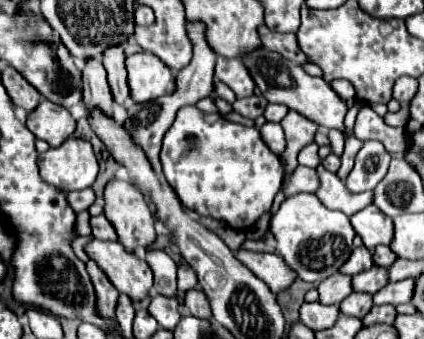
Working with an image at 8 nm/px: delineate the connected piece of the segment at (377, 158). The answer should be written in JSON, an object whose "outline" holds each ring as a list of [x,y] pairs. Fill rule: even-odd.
{"outline":[[[366,141],[366,145],[356,155],[356,165],[350,175],[344,179],[344,185],[350,193],[362,193],[374,189],[388,171],[390,155],[384,145],[378,141]]]}

